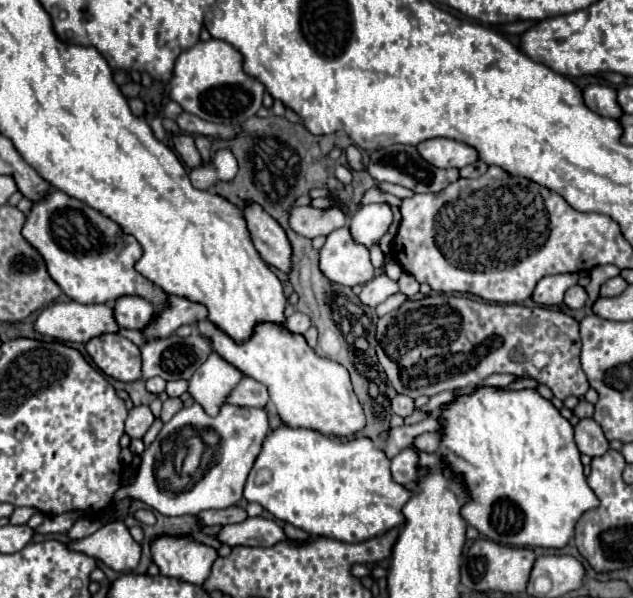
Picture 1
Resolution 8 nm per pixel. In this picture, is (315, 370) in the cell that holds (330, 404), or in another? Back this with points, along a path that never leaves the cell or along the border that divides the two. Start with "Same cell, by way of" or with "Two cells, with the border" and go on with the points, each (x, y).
Same cell, by way of (317, 389)

